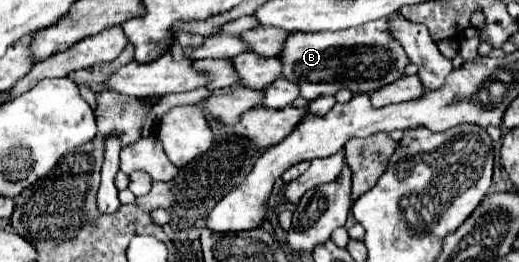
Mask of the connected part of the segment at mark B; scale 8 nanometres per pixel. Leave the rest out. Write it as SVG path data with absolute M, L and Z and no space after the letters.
M377 19L361 27L351 27L347 31L317 31L317 33L291 33L283 59L283 77L297 83L301 97L315 99L319 95L335 95L341 89L359 93L373 93L379 87L403 77L409 65L407 53L401 43L393 39L387 19Z

